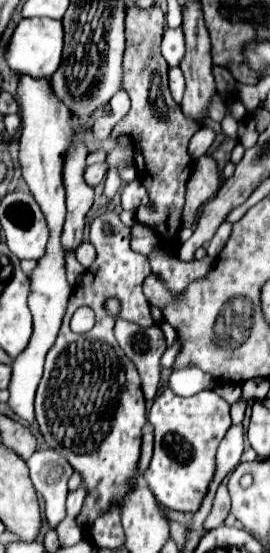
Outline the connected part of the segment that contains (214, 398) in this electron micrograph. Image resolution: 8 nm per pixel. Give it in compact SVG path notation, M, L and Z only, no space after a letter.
M170 388L154 400L150 414L154 426L154 456L144 478L158 504L178 510L196 512L206 498L216 472L216 450L230 428L230 404L214 390L202 390L190 398L182 398Z

